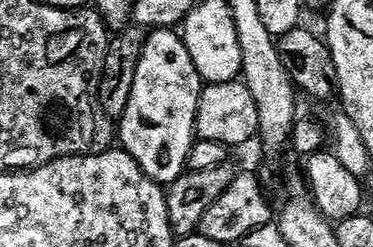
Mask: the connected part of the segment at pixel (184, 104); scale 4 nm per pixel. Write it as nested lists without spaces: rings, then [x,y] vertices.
[[[169,27],[152,30],[141,61],[137,61],[133,97],[129,97],[129,105],[117,123],[117,139],[154,183],[170,185],[188,170],[187,159],[197,142],[197,105],[204,86],[182,34]]]

